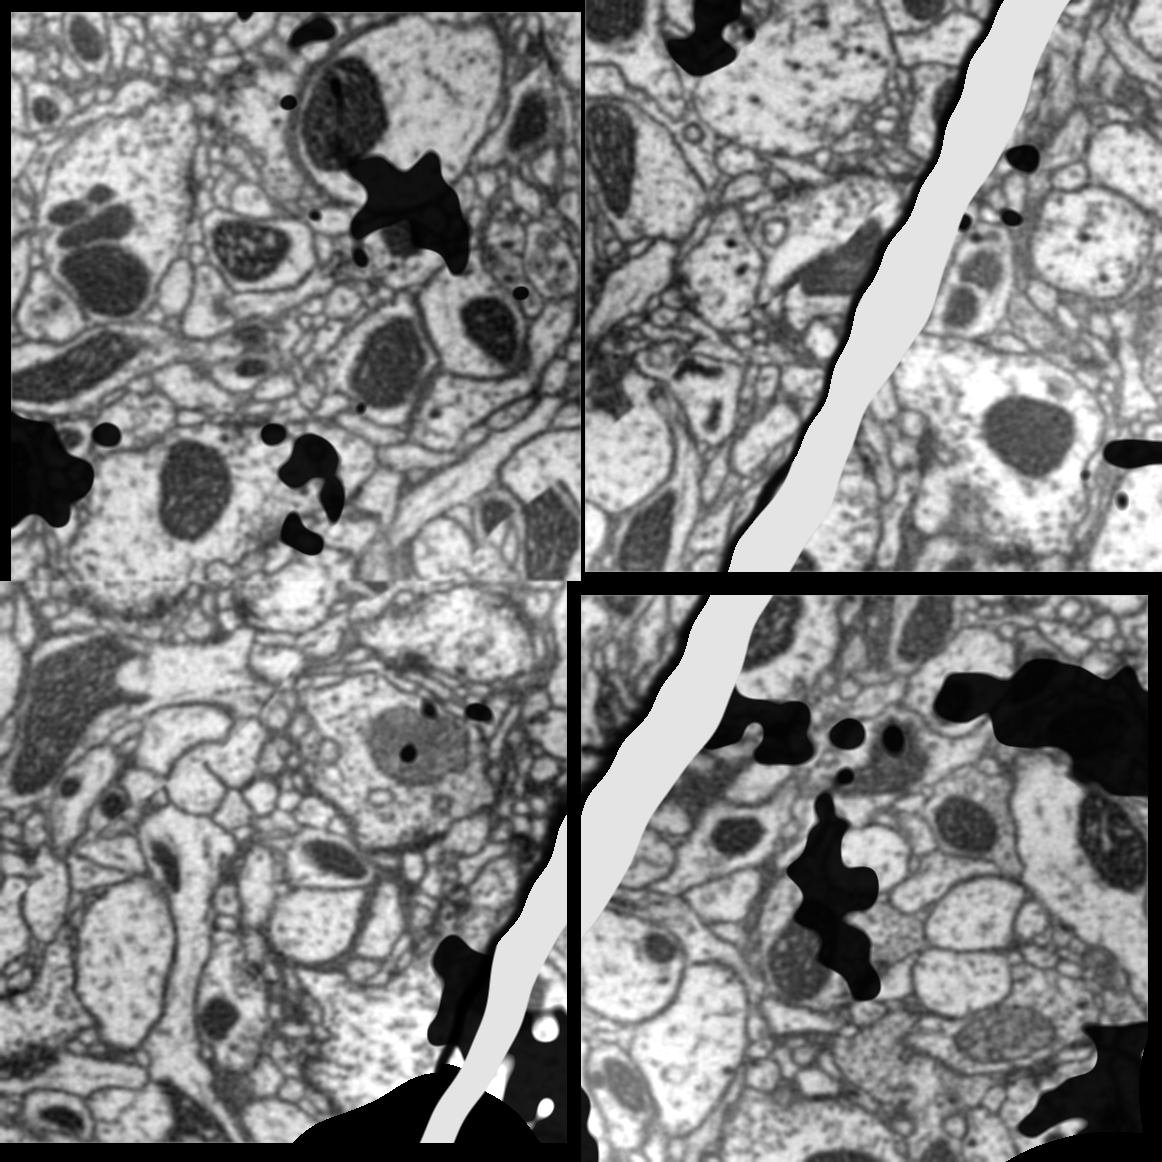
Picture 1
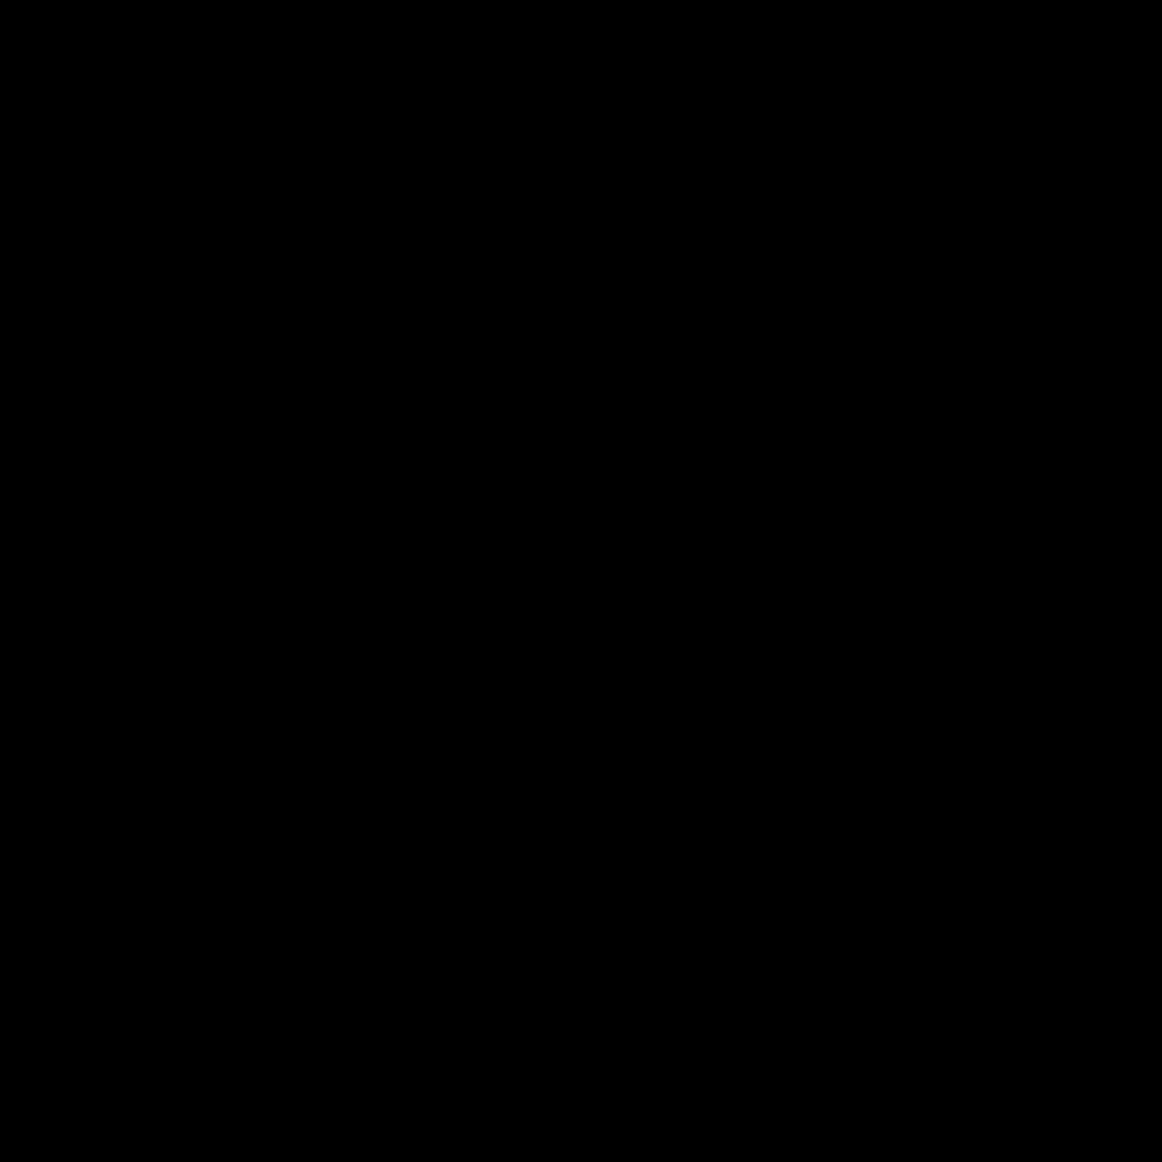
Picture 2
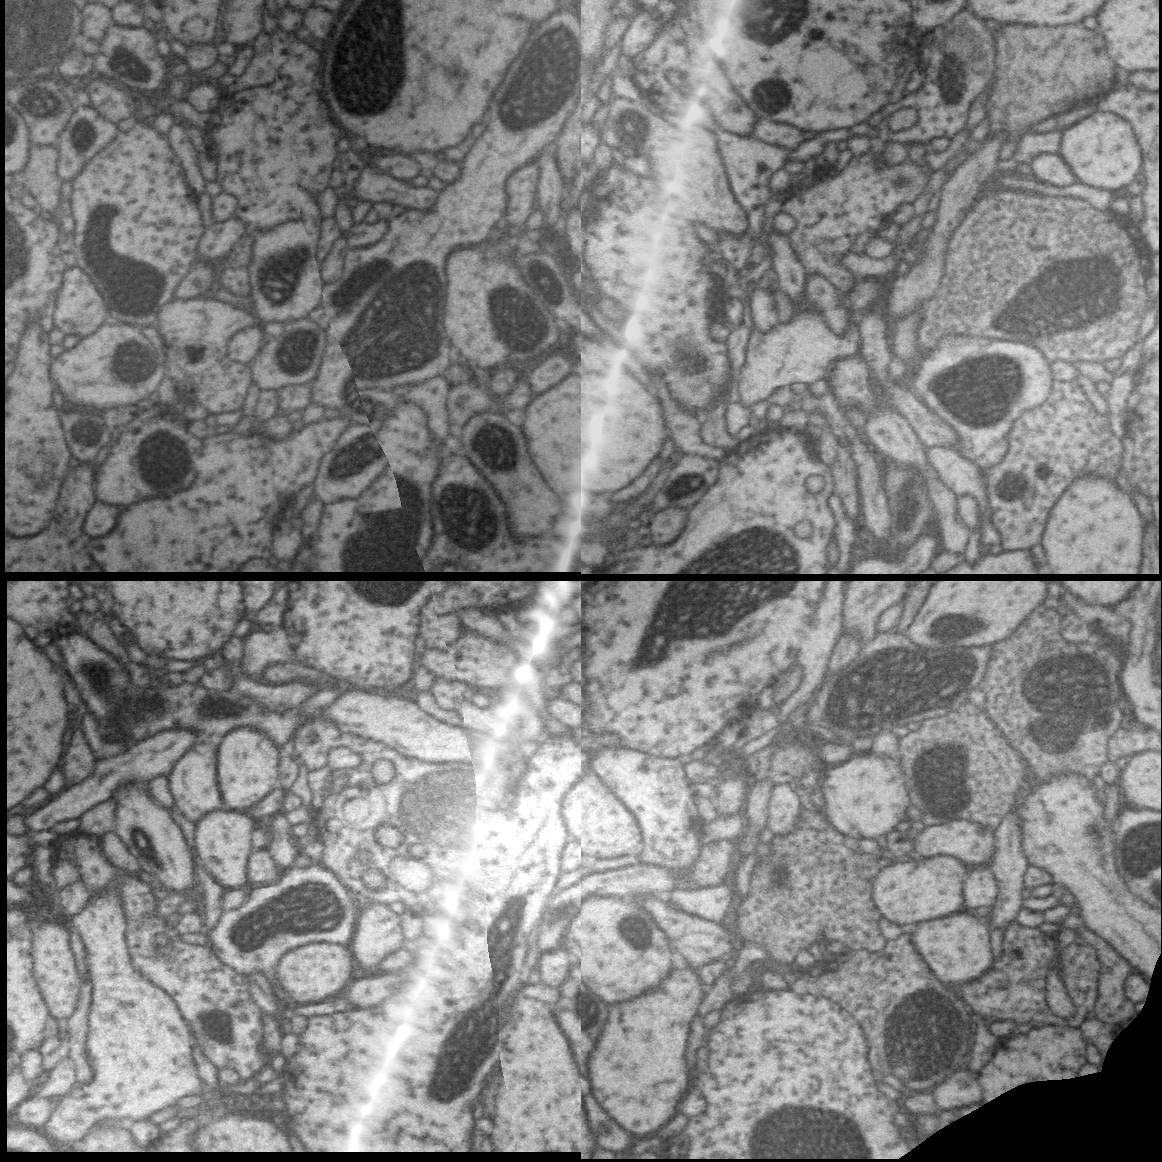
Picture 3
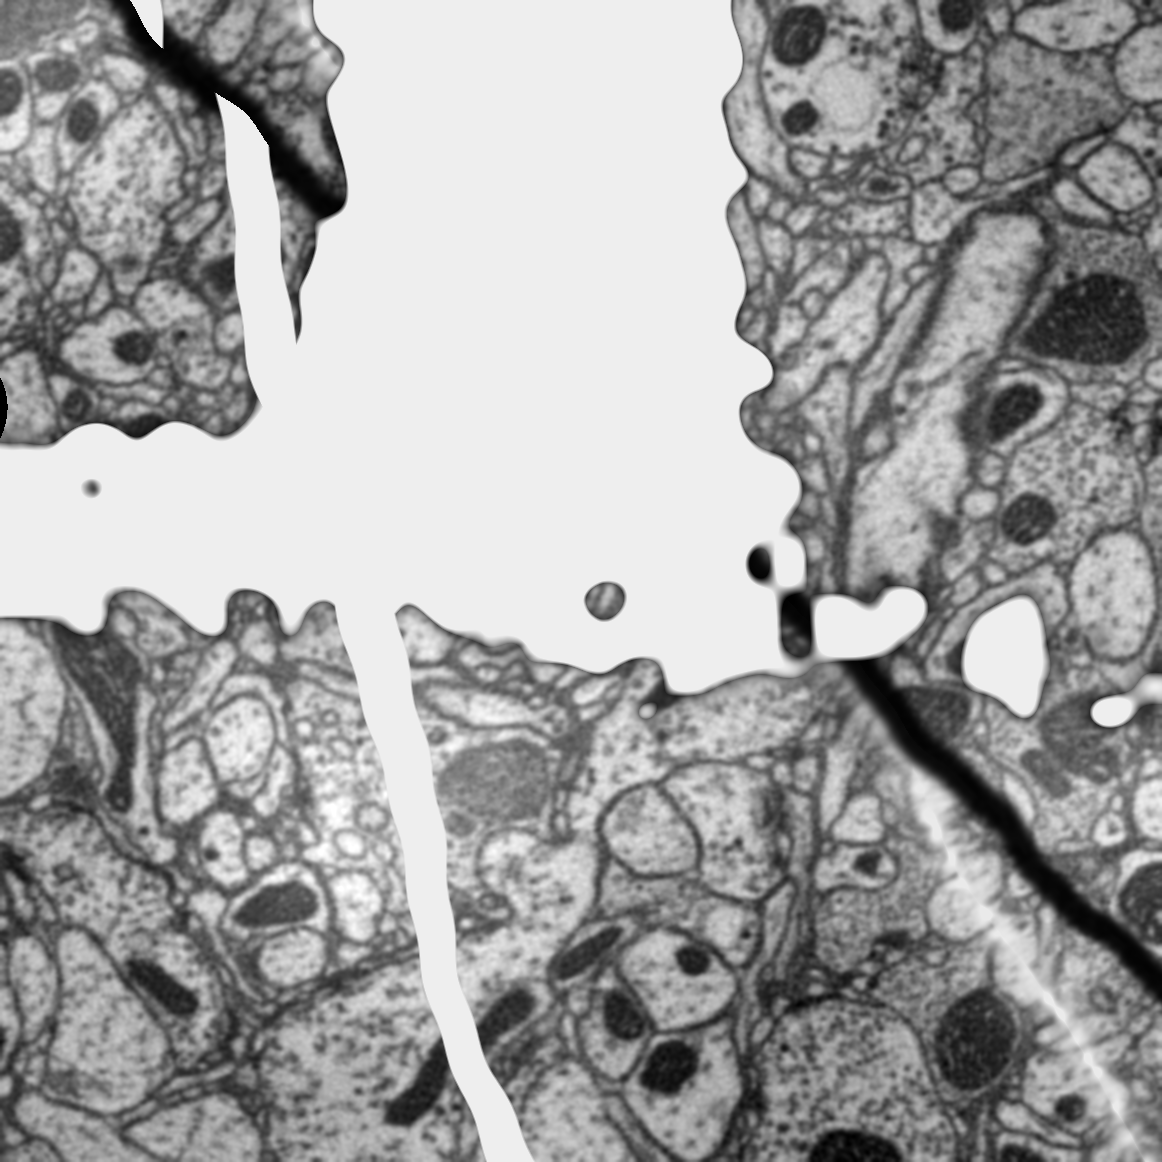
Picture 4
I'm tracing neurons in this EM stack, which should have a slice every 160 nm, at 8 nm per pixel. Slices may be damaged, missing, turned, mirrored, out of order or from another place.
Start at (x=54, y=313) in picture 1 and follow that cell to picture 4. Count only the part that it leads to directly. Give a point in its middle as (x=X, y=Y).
(x=79, y=269)

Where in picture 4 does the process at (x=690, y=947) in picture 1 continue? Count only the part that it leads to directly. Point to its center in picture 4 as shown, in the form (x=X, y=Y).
(x=870, y=868)

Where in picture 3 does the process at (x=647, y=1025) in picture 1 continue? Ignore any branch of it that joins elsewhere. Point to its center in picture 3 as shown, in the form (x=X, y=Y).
(x=639, y=1071)

